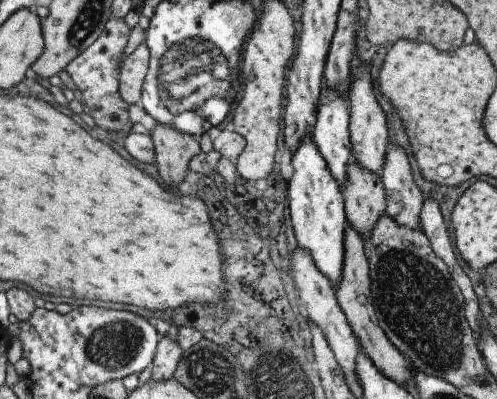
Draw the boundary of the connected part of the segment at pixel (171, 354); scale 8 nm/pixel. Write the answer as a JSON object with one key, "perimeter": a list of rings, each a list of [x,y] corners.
{"perimeter":[[[174,330],[168,335],[160,337],[153,361],[146,367],[150,370],[150,379],[153,381],[172,379],[173,372],[177,367],[182,351],[177,342],[173,340]]]}

